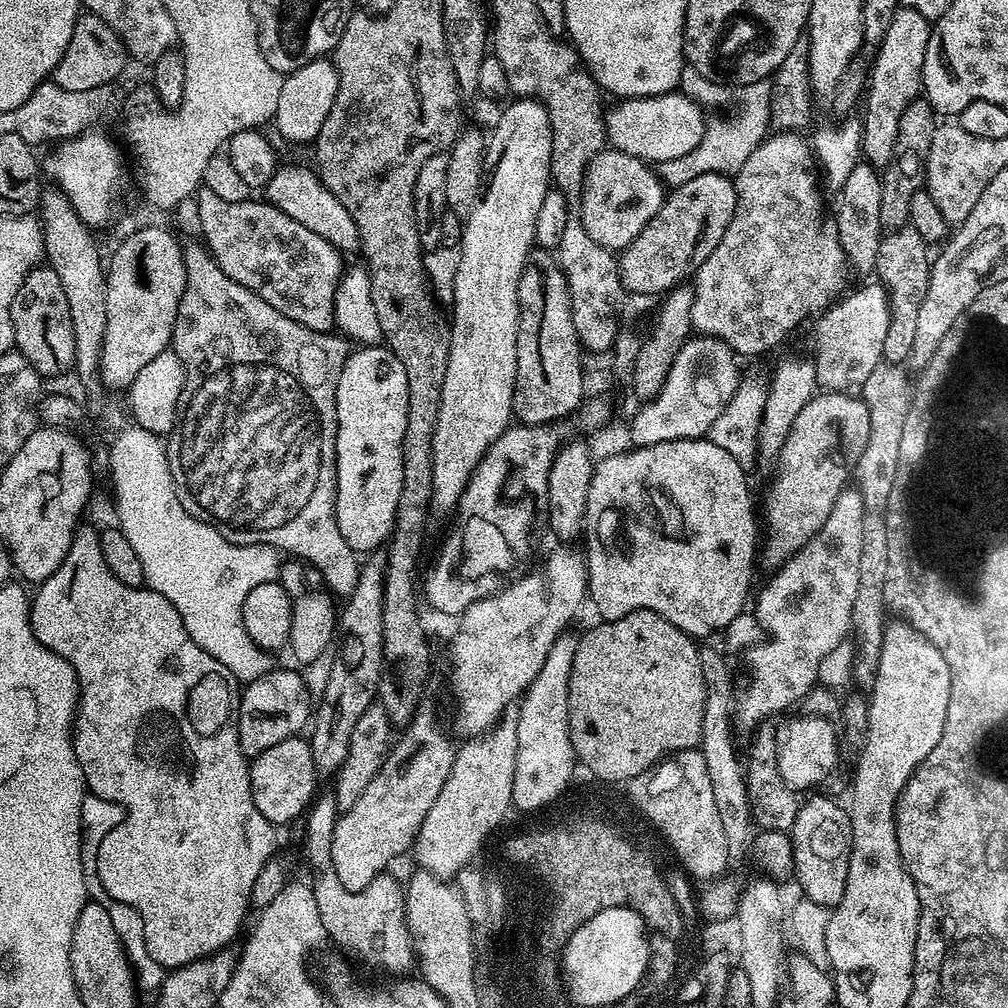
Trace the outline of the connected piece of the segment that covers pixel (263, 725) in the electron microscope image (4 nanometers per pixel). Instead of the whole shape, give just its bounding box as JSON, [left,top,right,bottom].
[236,666,314,756]

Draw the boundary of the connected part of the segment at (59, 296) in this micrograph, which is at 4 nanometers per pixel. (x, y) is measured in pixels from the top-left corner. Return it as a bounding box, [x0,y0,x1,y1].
[10,266,76,378]

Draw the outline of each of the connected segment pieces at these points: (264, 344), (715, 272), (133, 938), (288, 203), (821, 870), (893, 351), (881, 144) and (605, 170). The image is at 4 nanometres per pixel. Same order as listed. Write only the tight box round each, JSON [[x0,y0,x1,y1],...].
[[171,243,361,581],[690,130,850,357],[80,794,166,989],[262,164,360,254],[790,794,852,909],[874,225,931,366],[860,6,931,166],[580,147,666,250]]

